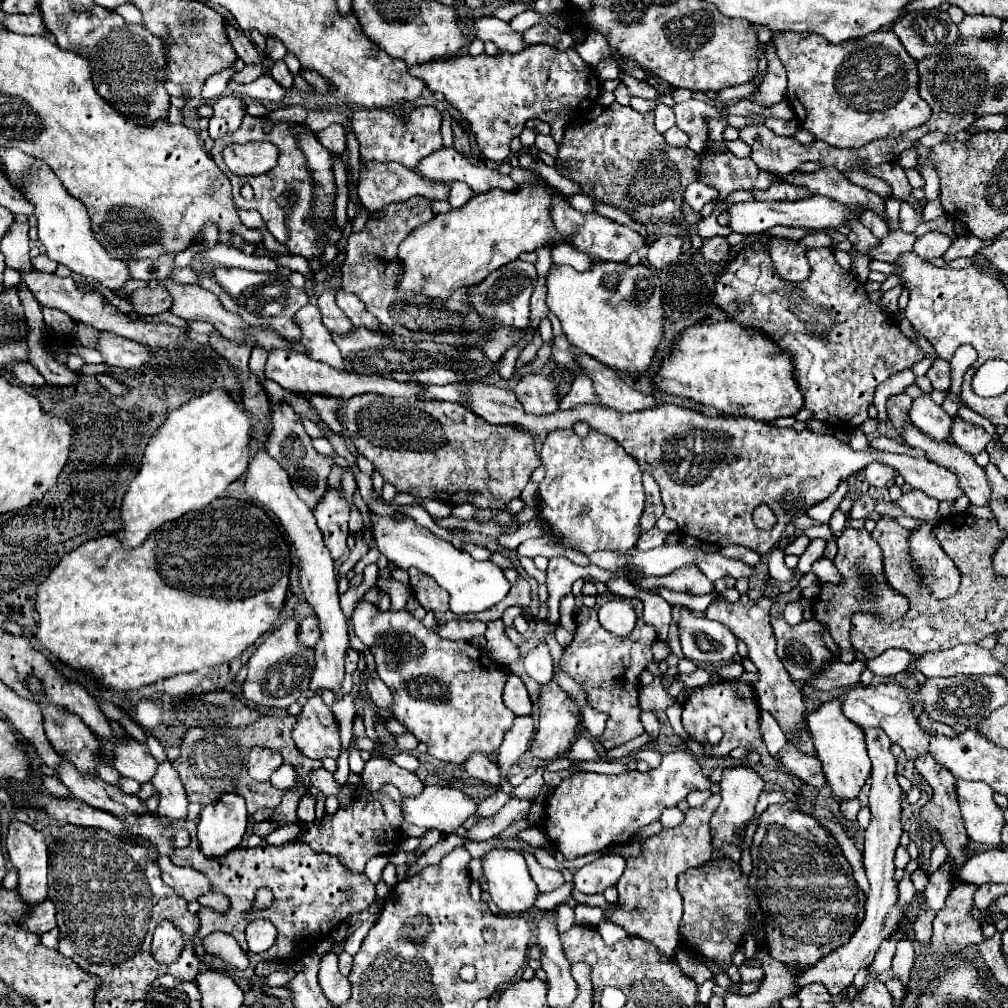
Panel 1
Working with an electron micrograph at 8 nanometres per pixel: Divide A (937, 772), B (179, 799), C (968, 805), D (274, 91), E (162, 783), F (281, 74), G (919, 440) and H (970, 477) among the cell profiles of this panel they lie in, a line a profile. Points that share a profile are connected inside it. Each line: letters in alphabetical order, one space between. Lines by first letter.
A
B E
C
D
F
G H

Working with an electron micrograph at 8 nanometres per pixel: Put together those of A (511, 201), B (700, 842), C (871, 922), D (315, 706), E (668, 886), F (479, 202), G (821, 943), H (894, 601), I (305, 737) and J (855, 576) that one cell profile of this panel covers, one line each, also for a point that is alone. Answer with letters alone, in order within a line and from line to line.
A F
B E
C
D I
G
H J

